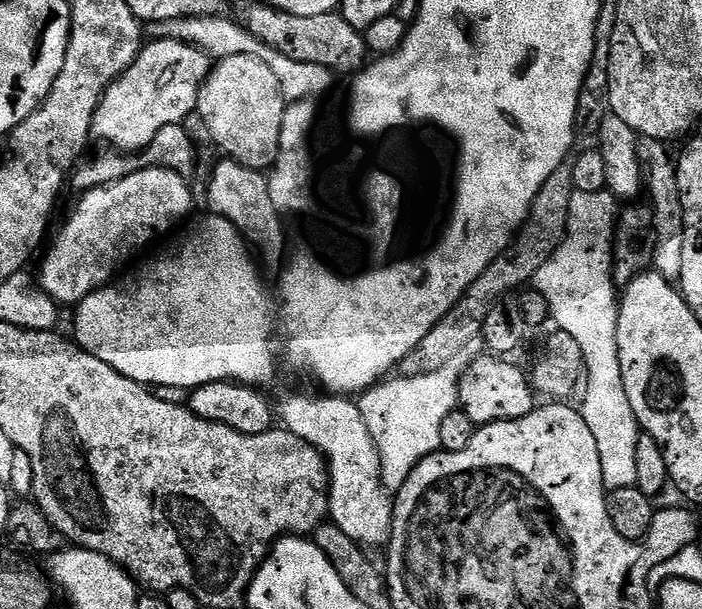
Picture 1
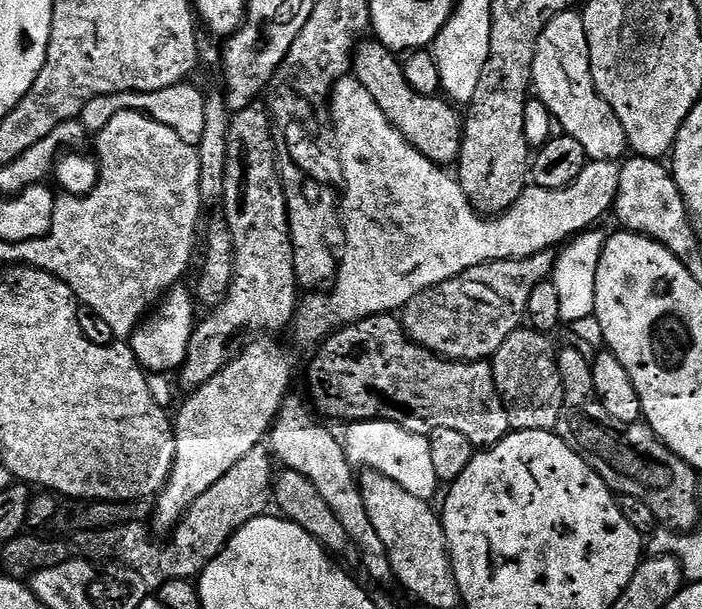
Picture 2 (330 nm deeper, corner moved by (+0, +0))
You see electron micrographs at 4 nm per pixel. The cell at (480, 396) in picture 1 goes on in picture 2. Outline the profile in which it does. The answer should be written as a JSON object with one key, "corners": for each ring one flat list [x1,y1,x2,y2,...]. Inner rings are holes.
{"corners":[[395,315,368,316,365,320,345,324,335,329,316,350,316,357,308,368,308,388,312,391,311,403,321,417,333,416,343,422,389,420,414,434,427,437,434,430,449,428,466,434,472,445,480,450,491,448,510,431,491,363,483,360,446,360,437,356,435,352,416,344]]}

